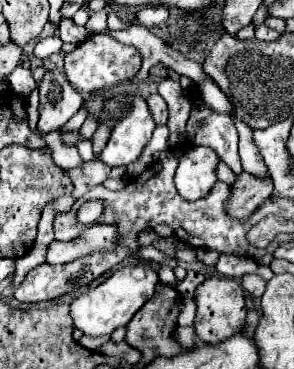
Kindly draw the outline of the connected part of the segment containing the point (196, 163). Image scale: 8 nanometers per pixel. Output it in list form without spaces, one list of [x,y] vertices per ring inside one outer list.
[[[192,147],[188,149],[176,169],[176,189],[186,201],[198,201],[206,197],[216,177],[216,165],[220,163],[220,157],[208,149],[208,147]]]

